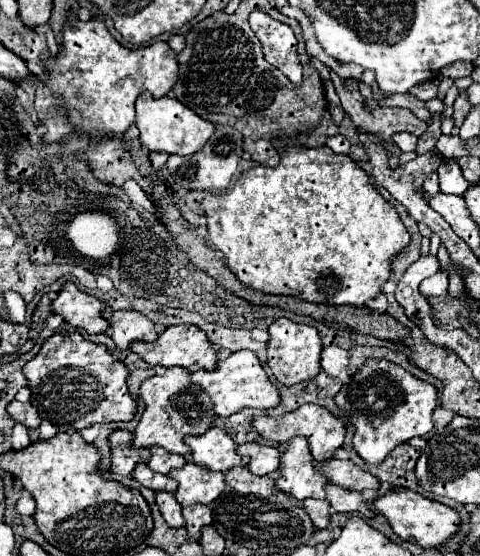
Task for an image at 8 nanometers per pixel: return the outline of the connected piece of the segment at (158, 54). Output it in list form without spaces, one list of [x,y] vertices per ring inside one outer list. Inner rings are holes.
[[[97,17],[89,21],[67,21],[63,25],[63,43],[57,55],[43,53],[41,63],[47,69],[45,79],[37,79],[35,111],[45,125],[45,141],[57,143],[73,131],[87,133],[89,137],[109,137],[125,133],[135,121],[135,99],[143,91],[151,91],[153,97],[167,95],[177,77],[177,55],[165,41],[155,41],[149,47],[127,49],[123,47]],[[65,111],[77,111],[81,125],[67,121]]]

